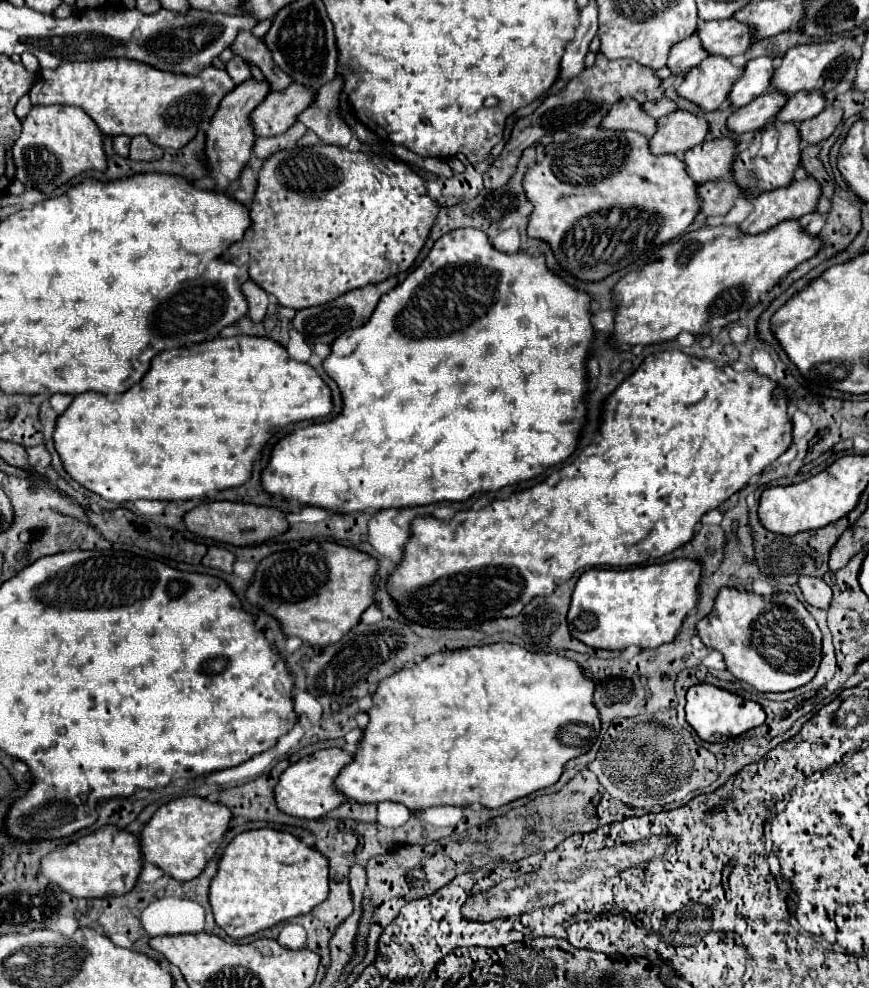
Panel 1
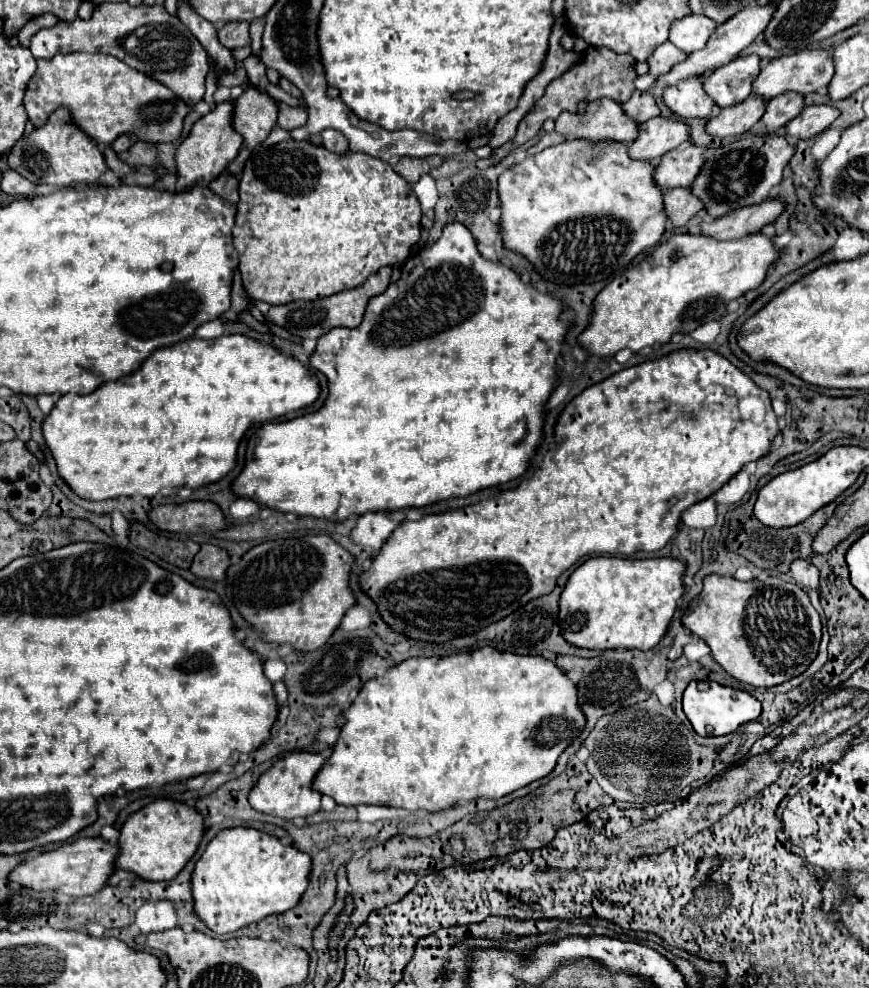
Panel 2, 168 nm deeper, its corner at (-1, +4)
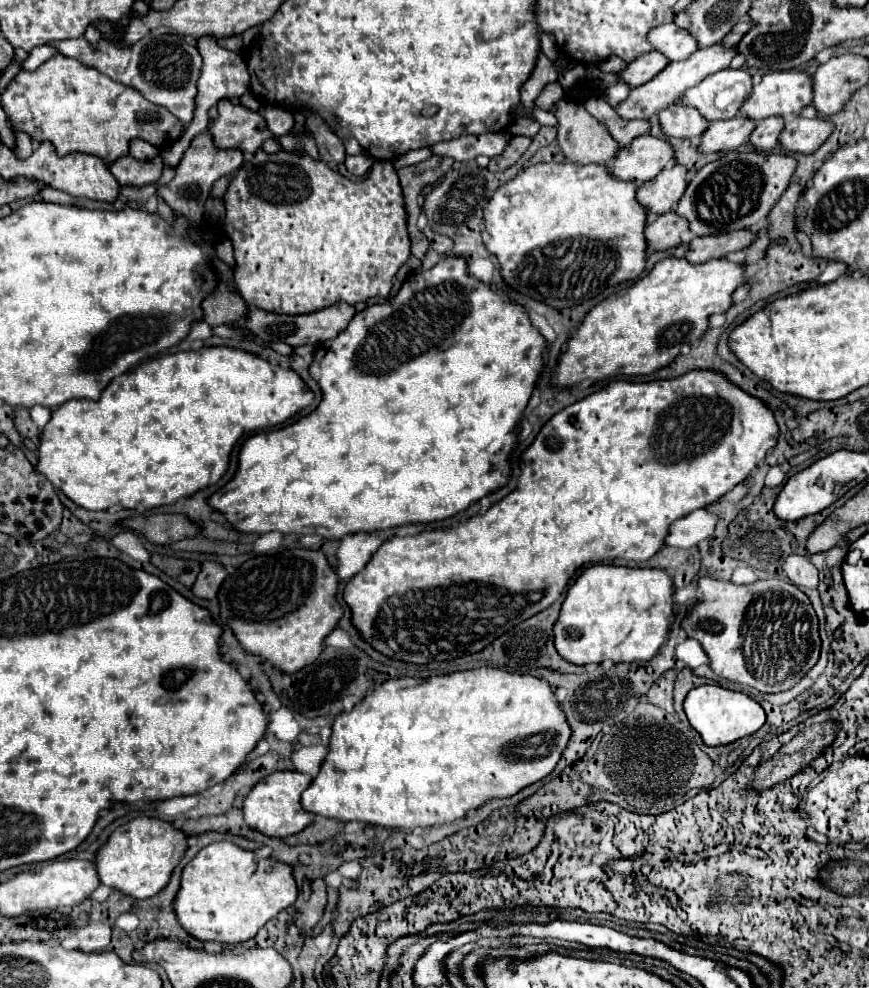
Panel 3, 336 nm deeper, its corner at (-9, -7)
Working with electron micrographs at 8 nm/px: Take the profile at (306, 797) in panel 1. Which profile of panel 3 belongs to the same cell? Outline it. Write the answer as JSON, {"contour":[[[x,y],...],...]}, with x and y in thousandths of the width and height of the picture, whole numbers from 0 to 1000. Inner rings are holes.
{"contour":[[[313,781],[306,787],[301,787],[283,806],[281,810],[281,830],[285,836],[308,844],[308,846],[320,846],[329,848],[336,844],[348,842],[361,832],[361,824],[352,822],[345,814],[345,804],[350,798],[357,796],[359,785],[348,783],[348,781]]]}

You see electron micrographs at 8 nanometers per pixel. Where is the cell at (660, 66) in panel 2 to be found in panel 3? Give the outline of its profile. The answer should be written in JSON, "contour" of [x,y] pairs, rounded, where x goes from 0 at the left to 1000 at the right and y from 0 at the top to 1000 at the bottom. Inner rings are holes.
{"contour":[[[746,53],[746,55],[732,59],[730,63],[725,63],[720,67],[720,71],[713,73],[713,81],[723,83],[725,87],[739,87],[739,85],[748,83],[748,79],[757,77],[757,73],[762,73],[762,69],[766,69],[766,65],[771,65],[771,61],[766,61],[766,57],[762,57],[759,53]]]}

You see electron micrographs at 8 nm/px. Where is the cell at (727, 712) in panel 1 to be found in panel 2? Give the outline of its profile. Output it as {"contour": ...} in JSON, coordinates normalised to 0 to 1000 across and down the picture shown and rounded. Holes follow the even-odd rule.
{"contour":[[[794,689],[787,699],[785,714],[787,714],[787,722],[789,722],[792,730],[796,732],[799,740],[808,746],[838,744],[838,742],[847,740],[854,732],[872,728],[875,720],[877,720],[875,710],[870,705],[865,705],[863,701],[826,693],[822,689]]]}

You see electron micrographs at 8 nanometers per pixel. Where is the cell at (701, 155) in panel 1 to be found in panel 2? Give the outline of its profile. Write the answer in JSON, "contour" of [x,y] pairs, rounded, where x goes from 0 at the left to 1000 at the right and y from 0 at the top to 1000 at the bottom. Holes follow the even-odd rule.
{"contour":[[[785,147],[753,165],[753,185],[759,191],[776,189],[794,189],[799,179],[803,177],[803,169],[808,169],[808,155],[812,151],[803,147]]]}

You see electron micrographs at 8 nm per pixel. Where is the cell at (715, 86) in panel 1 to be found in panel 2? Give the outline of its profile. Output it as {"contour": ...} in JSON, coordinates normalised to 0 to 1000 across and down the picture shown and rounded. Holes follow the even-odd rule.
{"contour":[[[794,78],[794,82],[783,82],[776,88],[766,88],[762,102],[773,114],[785,120],[815,120],[822,108],[817,98],[808,94],[808,78]]]}

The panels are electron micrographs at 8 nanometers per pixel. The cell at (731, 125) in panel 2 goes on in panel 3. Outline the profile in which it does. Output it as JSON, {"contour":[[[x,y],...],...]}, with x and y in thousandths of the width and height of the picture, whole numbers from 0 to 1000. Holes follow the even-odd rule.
{"contour":[[[847,117],[842,121],[817,123],[815,132],[808,136],[806,154],[840,154],[861,144],[868,130],[868,121],[858,117]]]}

